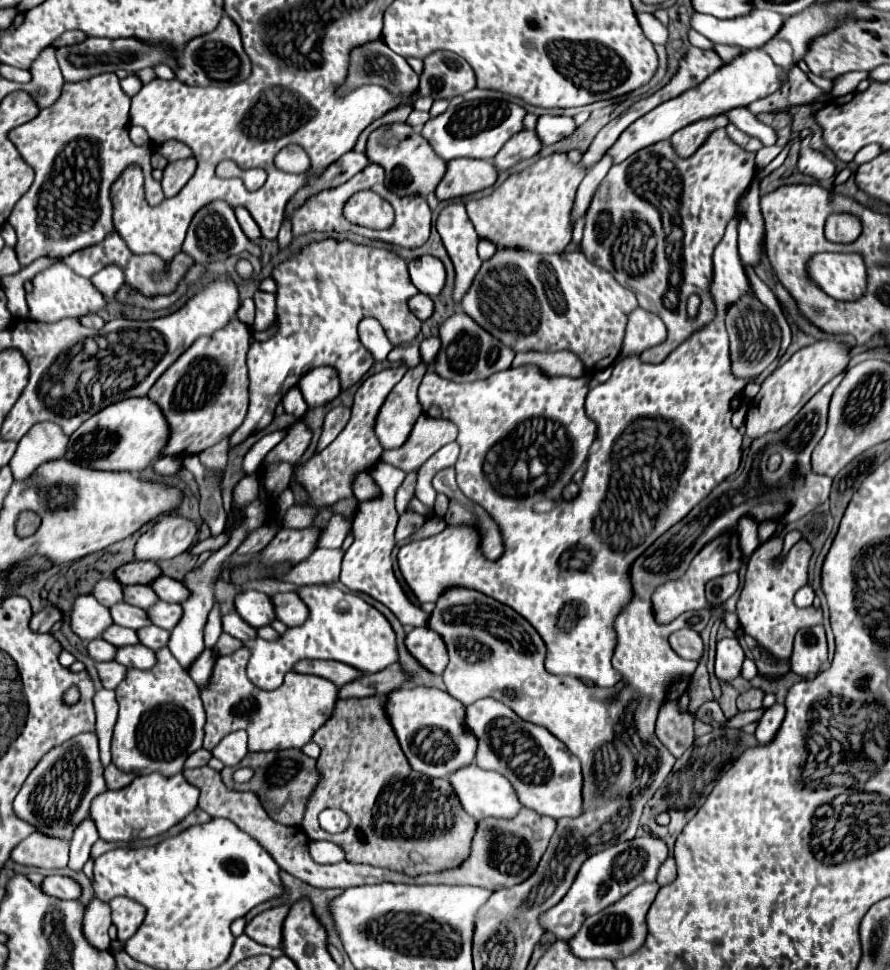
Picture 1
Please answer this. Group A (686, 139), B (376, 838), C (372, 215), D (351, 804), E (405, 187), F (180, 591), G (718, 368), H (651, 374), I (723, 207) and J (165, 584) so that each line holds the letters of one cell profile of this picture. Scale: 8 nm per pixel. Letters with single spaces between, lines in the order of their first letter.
A
B D
C
E
F J
G H
I

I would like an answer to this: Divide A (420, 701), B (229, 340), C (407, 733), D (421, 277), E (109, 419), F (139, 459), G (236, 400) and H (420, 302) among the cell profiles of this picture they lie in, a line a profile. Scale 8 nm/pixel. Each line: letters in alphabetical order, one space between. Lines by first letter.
A C
B G
D
E F
H

